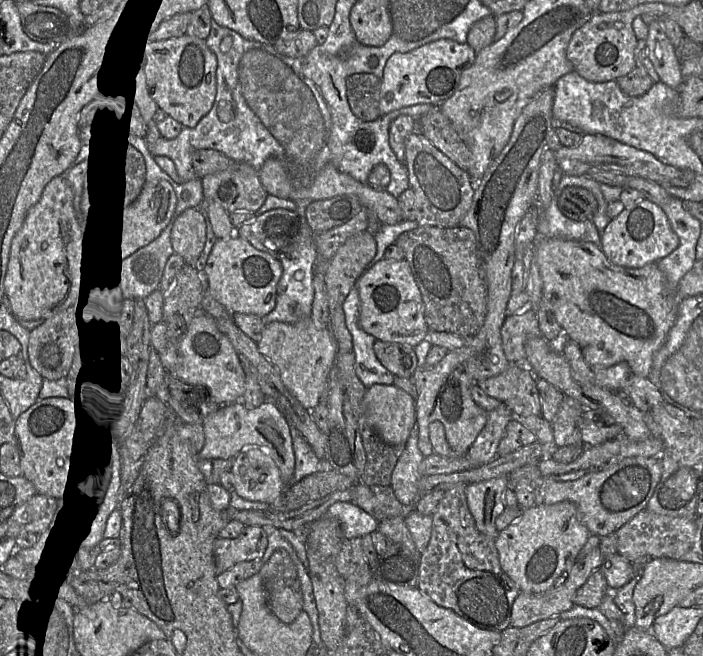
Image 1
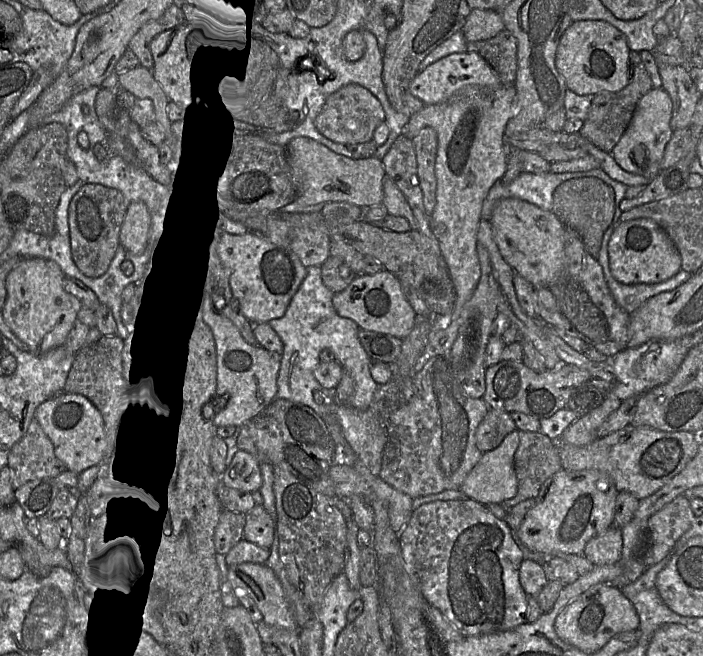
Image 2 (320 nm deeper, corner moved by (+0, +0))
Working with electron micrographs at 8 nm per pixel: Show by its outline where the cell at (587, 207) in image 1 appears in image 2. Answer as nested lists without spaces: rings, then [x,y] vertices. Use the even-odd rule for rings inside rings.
[[[596,177],[570,179],[554,190],[552,212],[566,227],[580,235],[587,252],[597,260],[603,235],[613,221],[615,192],[611,186]]]

